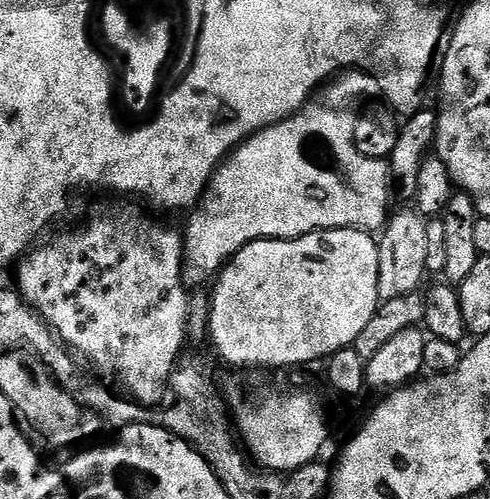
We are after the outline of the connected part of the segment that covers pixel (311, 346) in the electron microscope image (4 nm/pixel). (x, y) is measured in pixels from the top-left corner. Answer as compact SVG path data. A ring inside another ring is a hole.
M352 228L335 230L313 230L299 238L261 238L248 244L240 253L235 254L217 275L214 286L214 299L210 302L210 338L218 349L218 354L230 366L306 366L309 362L321 363L329 360L336 352L346 346L353 346L356 336L372 320L378 311L378 242L373 233Z

